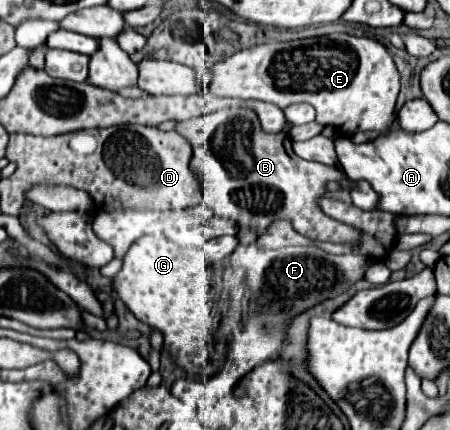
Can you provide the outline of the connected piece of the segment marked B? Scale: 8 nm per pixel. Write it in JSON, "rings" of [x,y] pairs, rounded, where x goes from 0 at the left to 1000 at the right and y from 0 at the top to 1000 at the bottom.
{"rings":[[[547,247],[493,251],[493,256],[480,256],[476,265],[396,284],[387,302],[396,312],[404,312],[431,344],[427,395],[444,409],[449,433],[453,433],[458,474],[476,488],[480,502],[507,502],[533,530],[560,526],[573,540],[573,549],[591,540],[600,516],[609,516],[618,507],[640,507],[649,516],[653,535],[689,558],[716,558],[716,563],[742,563],[742,567],[787,567],[796,558],[800,540],[791,530],[769,526],[769,521],[724,502],[702,474],[702,460],[720,456],[720,447],[724,447],[720,428],[729,419],[756,419],[760,405],[738,386],[684,377],[684,372],[658,363],[640,316],[587,307],[564,256],[556,256]]]}

